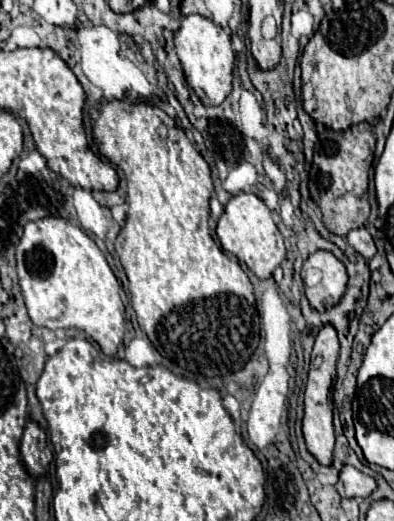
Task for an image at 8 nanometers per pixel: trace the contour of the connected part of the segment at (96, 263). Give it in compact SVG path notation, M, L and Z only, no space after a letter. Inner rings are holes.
M46 216L26 224L16 246L18 278L30 320L46 328L80 328L92 336L106 356L114 356L124 336L121 283L96 242L76 224Z

